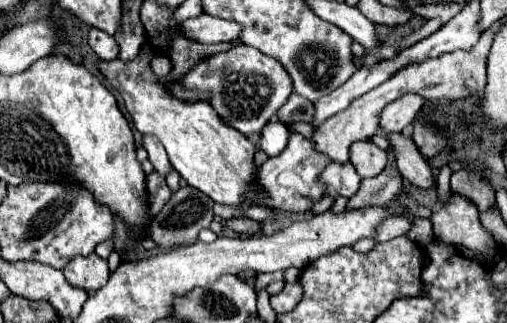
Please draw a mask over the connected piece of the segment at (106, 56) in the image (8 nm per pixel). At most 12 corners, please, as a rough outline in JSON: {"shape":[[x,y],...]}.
{"shape":[[90,28],[88,44],[100,60],[114,60],[118,44],[104,30]]}

